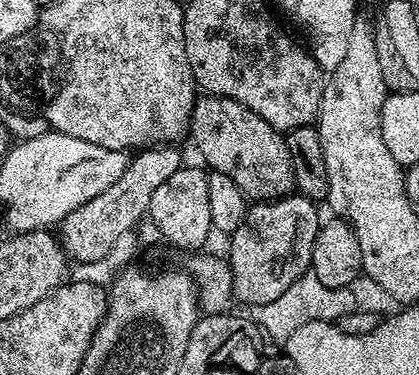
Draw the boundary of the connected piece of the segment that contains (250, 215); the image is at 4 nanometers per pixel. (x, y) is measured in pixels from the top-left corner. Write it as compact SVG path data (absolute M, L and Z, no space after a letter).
M290 194L279 200L257 202L245 213L245 221L231 234L233 240L229 244L229 275L231 277L231 292L248 306L275 302L291 282L310 271L313 262L313 243L317 231L321 229L322 217L317 217L318 205L300 194Z

